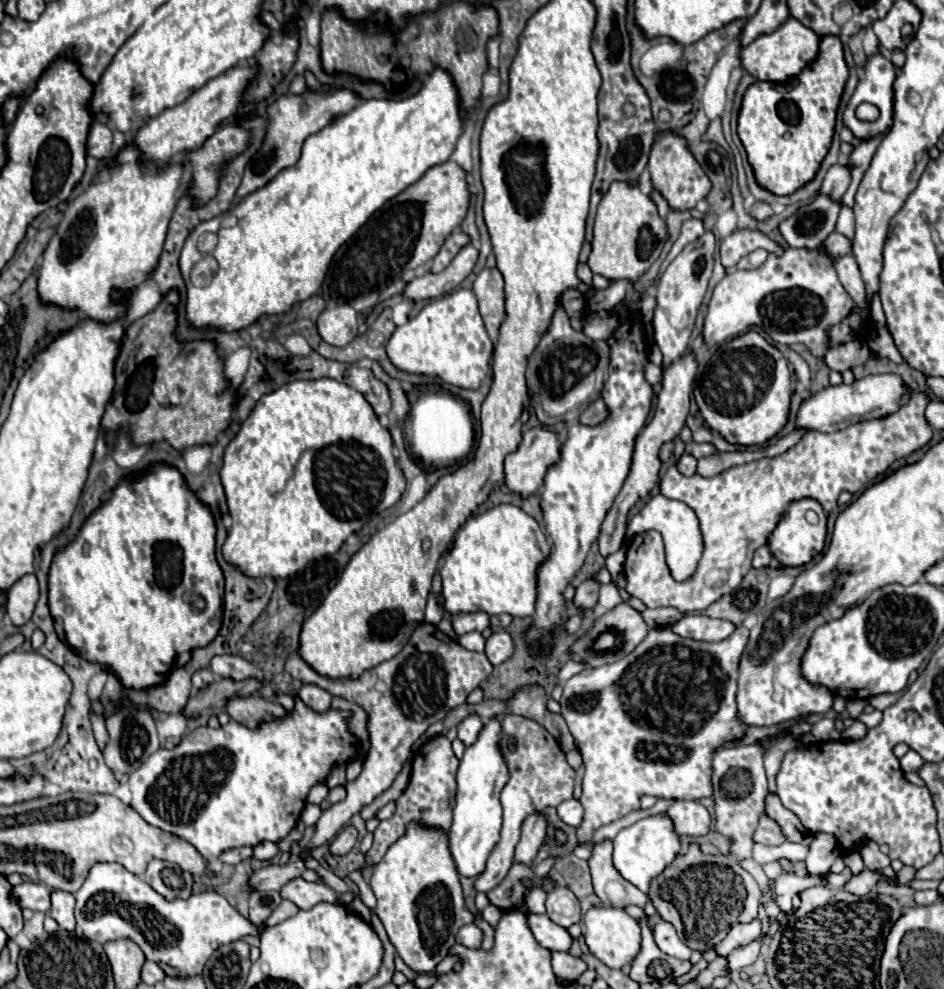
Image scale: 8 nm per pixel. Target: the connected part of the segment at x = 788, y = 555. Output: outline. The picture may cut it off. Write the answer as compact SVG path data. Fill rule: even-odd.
M804 498L804 500L796 500L792 502L792 506L788 506L786 514L780 516L780 522L776 524L776 528L772 530L772 534L768 536L768 548L772 550L772 556L782 564L782 566L804 566L808 564L814 556L818 556L824 548L827 535L827 515L824 514L822 506L812 500L812 498ZM806 510L814 510L820 516L820 522L816 526L808 524L804 514Z

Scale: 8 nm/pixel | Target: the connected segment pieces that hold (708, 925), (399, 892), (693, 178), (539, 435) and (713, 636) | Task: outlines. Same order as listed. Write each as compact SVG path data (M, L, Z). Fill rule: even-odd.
M690 850L666 868L666 882L656 880L650 890L658 914L676 928L678 936L692 950L704 950L716 936L726 934L744 908L744 884L728 866L718 866L716 862L728 860L726 856L706 856L700 850Z
M408 822L406 832L372 868L370 886L378 900L376 914L396 946L398 956L418 972L430 972L446 958L460 926L474 922L474 914L464 904L446 832L440 828Z
M664 130L664 132L656 134L652 150L650 150L648 170L650 170L650 176L652 176L654 188L662 192L662 196L668 200L670 208L690 210L700 200L704 200L708 196L708 192L712 190L712 182L704 174L704 170L700 168L700 164L692 156L692 152L688 150L686 138L680 136L680 134L674 134L670 130Z
M544 426L524 430L522 442L518 444L518 448L512 454L508 454L504 460L504 486L522 498L536 494L536 490L544 482L546 468L558 462L558 458L560 458L560 440L554 432L546 430Z
M684 614L672 630L682 636L682 638L692 638L692 640L704 640L704 642L718 642L728 638L734 632L732 622L726 620L716 620L708 618L704 614Z

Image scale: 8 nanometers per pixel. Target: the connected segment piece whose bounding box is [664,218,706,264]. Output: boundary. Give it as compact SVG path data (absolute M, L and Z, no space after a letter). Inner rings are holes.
M696 218L686 220L686 222L682 224L682 234L680 234L680 238L674 242L674 246L672 246L672 250L668 252L668 256L666 256L664 262L670 264L688 242L694 242L694 240L700 238L704 232L706 232L706 228L704 228L704 222L702 222L702 220L696 220Z

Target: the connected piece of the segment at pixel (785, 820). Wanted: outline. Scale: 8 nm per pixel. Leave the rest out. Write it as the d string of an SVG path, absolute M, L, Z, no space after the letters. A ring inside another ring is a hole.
M768 794L766 814L784 830L784 836L790 842L800 842L800 844L810 844L812 842L812 834L808 834L808 830L804 830L804 826L800 826L800 820L796 818L796 814L792 814L790 810L786 810L782 806L778 796Z

